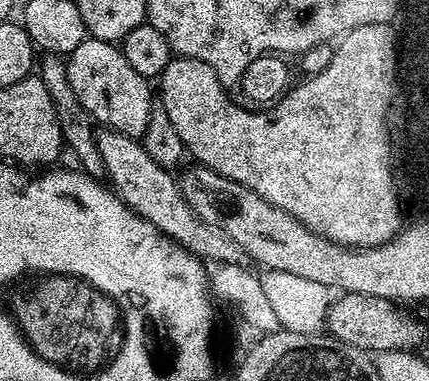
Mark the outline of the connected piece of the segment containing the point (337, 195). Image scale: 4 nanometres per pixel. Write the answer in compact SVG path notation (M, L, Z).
M389 24L365 25L364 27L356 27L352 31L343 33L337 44L333 46L334 54L328 67L324 71L320 71L319 74L307 76L304 80L306 82L303 85L296 86L294 90L291 88L289 92L278 98L276 104L269 111L255 111L250 107L241 109L226 94L229 92L220 83L216 71L212 71L212 67L208 67L208 63L200 63L200 59L179 56L171 59L168 67L164 67L162 76L157 78L157 92L158 89L162 92L160 103L164 107L164 111L168 111L168 119L172 119L172 127L176 127L176 135L180 135L187 154L191 158L194 156L193 160L197 164L207 165L212 171L216 171L220 175L224 175L252 191L256 191L256 195L260 195L260 199L272 203L272 207L280 207L284 211L288 211L288 215L295 217L301 225L306 225L313 233L323 237L325 241L344 245L347 249L374 249L377 245L385 245L386 242L398 236L404 225L402 209L398 206L400 192L395 188L391 188L390 171L386 169L386 136L383 136L383 128L387 125L387 120L390 116L390 101L396 96L394 77L396 78L398 73L400 52L399 46L396 43L394 46L394 33L390 28Z

